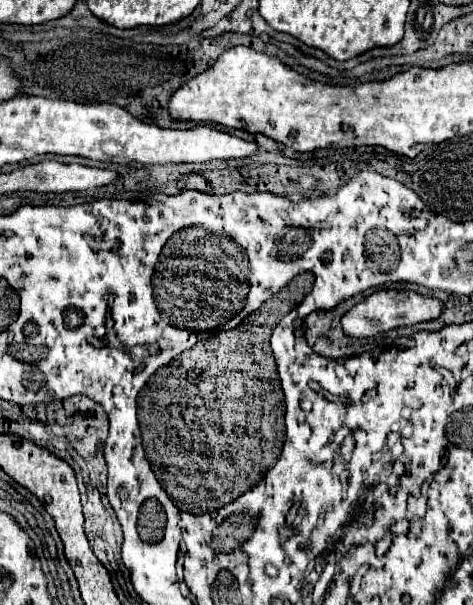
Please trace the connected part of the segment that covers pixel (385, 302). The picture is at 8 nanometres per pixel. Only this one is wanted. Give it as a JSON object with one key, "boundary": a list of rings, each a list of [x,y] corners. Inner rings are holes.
{"boundary":[[[376,290],[372,296],[362,300],[360,304],[356,304],[342,318],[342,328],[346,330],[346,334],[350,334],[354,338],[368,338],[368,336],[376,336],[380,332],[388,332],[392,328],[414,326],[420,322],[436,320],[442,314],[442,308],[444,308],[444,304],[438,298],[418,294],[412,290]]]}

